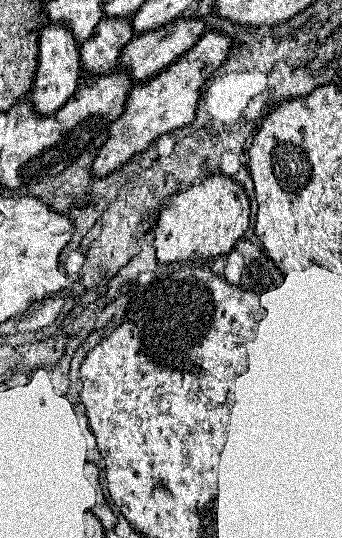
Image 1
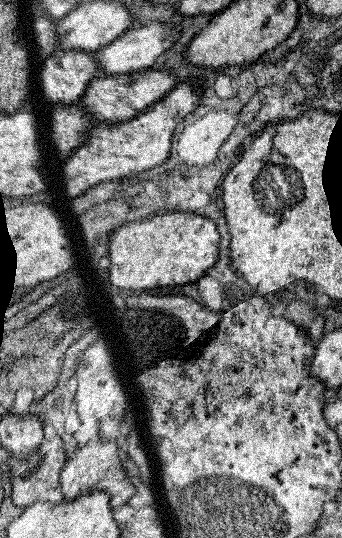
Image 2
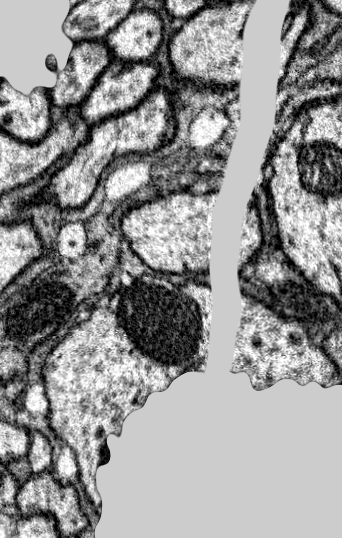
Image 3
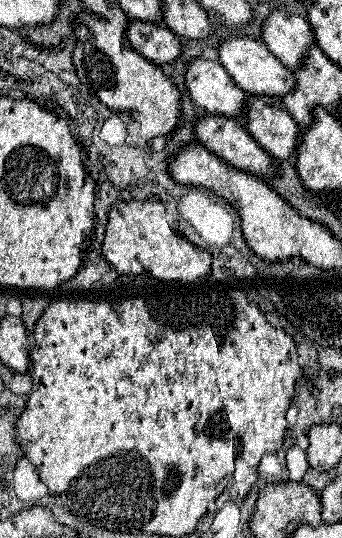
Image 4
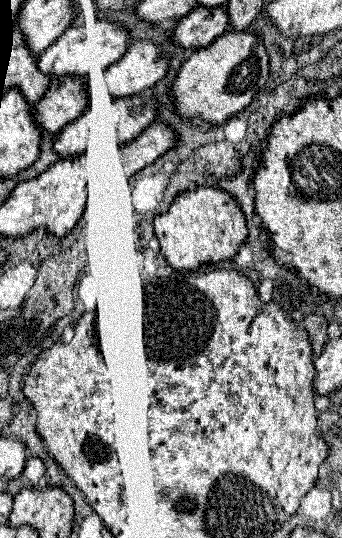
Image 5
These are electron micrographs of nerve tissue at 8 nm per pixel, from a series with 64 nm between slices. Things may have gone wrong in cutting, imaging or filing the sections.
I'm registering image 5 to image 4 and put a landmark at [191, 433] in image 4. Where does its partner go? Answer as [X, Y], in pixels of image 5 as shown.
[158, 457]

